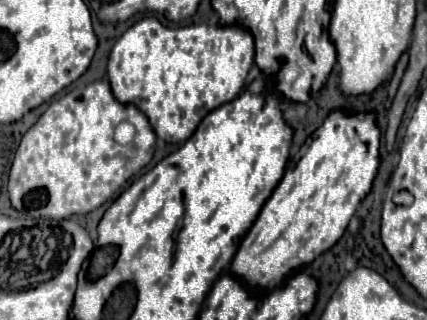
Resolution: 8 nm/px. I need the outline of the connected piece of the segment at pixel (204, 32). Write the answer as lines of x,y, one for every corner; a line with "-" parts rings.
150,16
130,26
114,44
108,58
108,78
114,96
122,104
134,104
136,108
140,108
148,116
156,136
176,144
186,142
208,112
230,102
234,96
240,94
252,62
254,62
254,38
252,32
244,26
198,24
184,28
168,28
158,18

